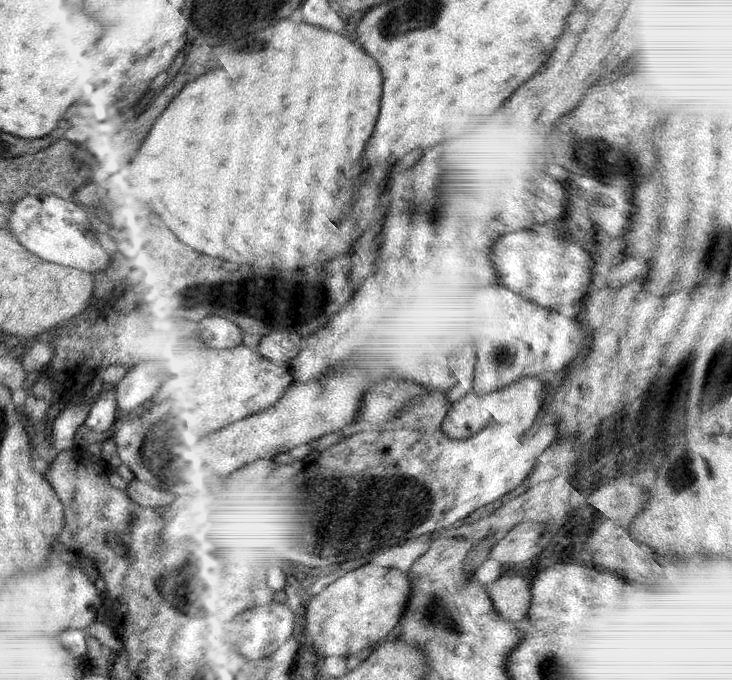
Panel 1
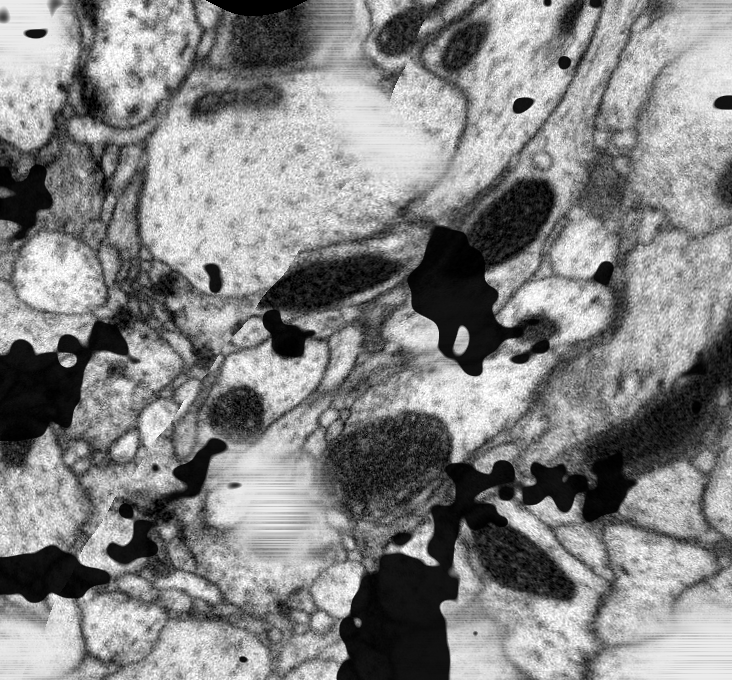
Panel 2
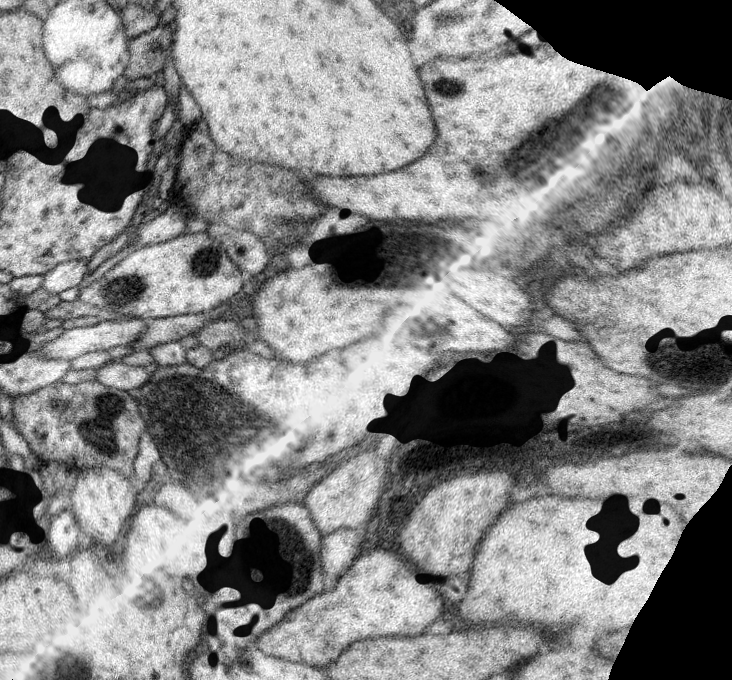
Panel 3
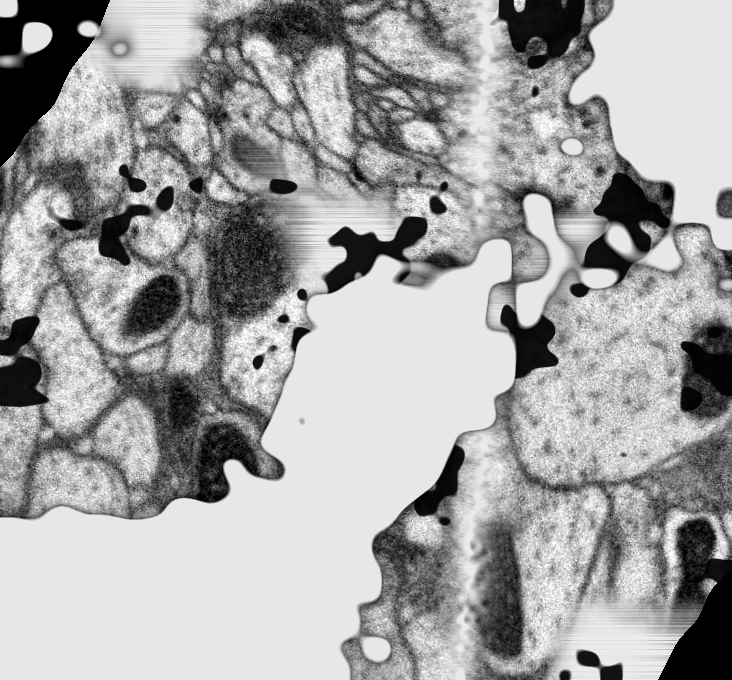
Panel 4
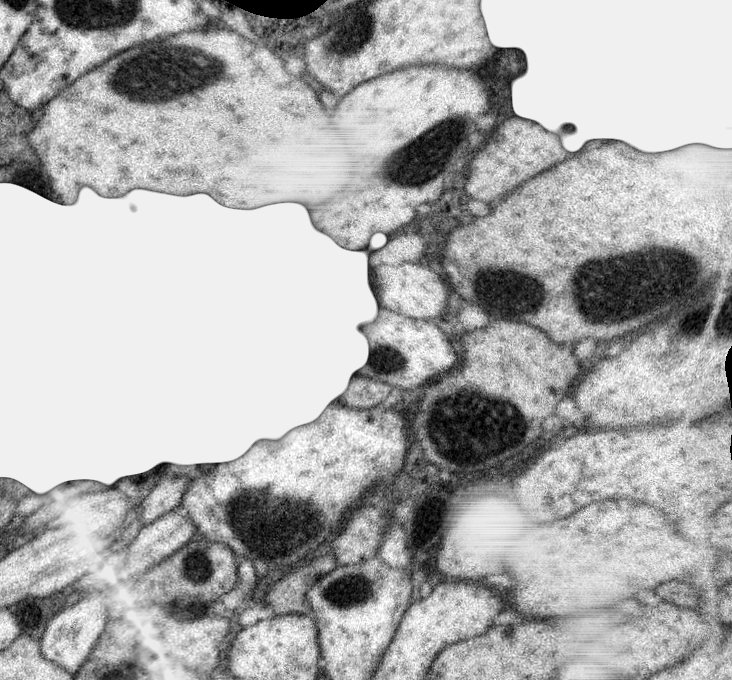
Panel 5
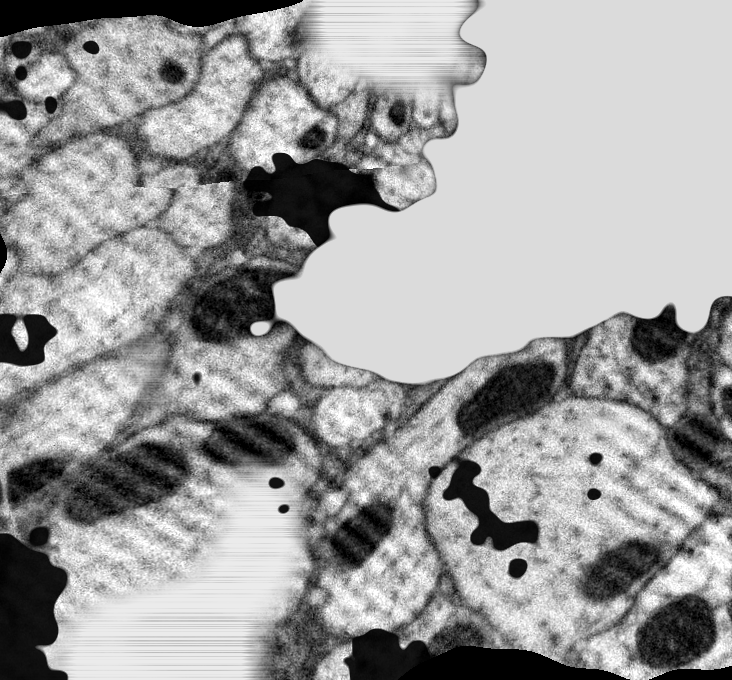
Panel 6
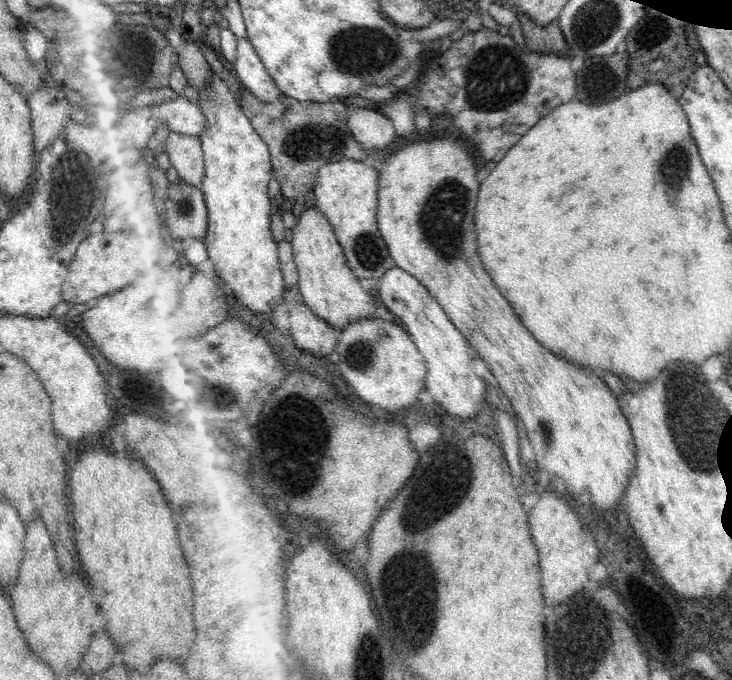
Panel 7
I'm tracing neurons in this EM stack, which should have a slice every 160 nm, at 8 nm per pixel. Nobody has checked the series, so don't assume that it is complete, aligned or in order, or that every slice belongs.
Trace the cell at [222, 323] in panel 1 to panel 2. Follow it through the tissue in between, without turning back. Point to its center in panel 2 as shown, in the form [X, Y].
[250, 331]

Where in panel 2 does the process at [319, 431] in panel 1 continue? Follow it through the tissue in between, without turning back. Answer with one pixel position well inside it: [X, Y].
[284, 437]

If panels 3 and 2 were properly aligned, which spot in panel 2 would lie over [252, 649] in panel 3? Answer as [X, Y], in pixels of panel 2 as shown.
[562, 648]

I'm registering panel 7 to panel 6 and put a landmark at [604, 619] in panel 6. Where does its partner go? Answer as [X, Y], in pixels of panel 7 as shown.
[722, 257]

